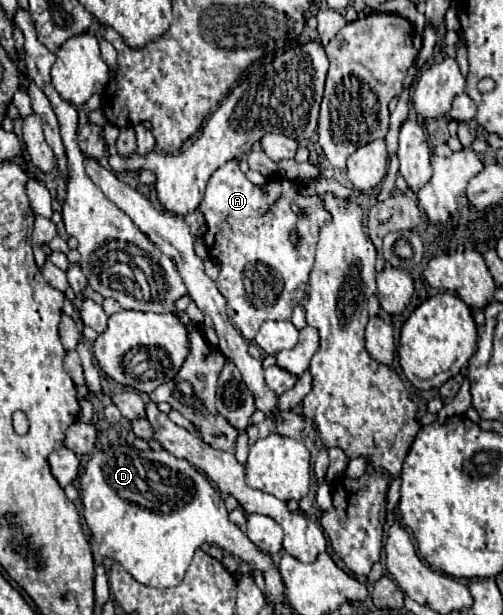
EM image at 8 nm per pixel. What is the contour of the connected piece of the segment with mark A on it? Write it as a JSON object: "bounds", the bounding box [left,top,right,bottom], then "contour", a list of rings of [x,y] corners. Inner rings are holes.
{"bounds":[199,160,331,342],"contour":[[[229,160],[213,172],[199,206],[207,222],[205,244],[209,248],[209,256],[221,268],[219,278],[215,280],[217,290],[227,300],[231,324],[247,342],[255,338],[265,320],[289,320],[295,304],[305,298],[317,234],[321,226],[331,220],[331,214],[323,208],[319,194],[303,196],[295,180],[281,176],[273,178],[277,180],[257,186],[245,178],[237,160]],[[295,200],[305,210],[305,216],[291,210]],[[293,234],[299,238],[297,242],[291,240]]]}

